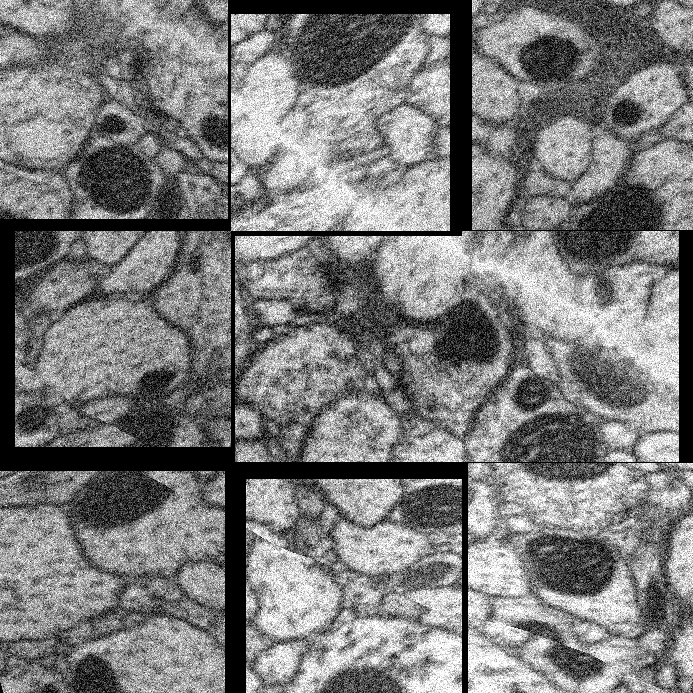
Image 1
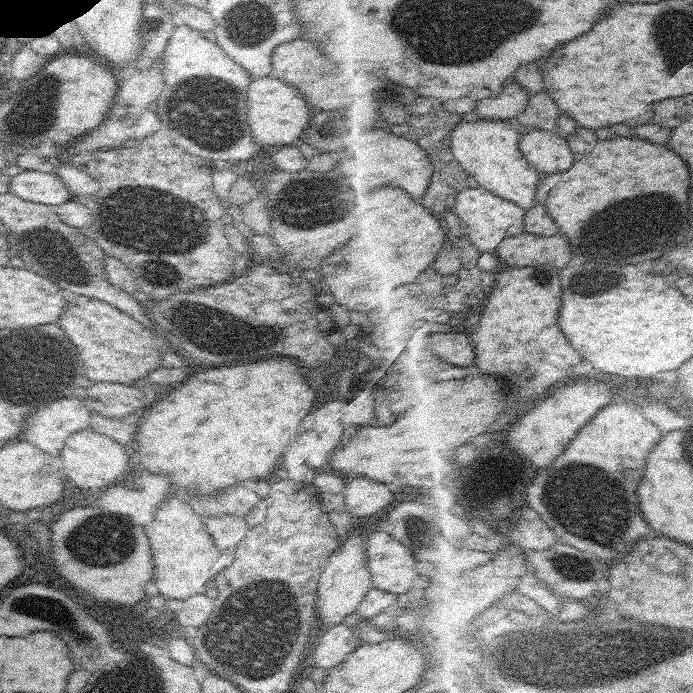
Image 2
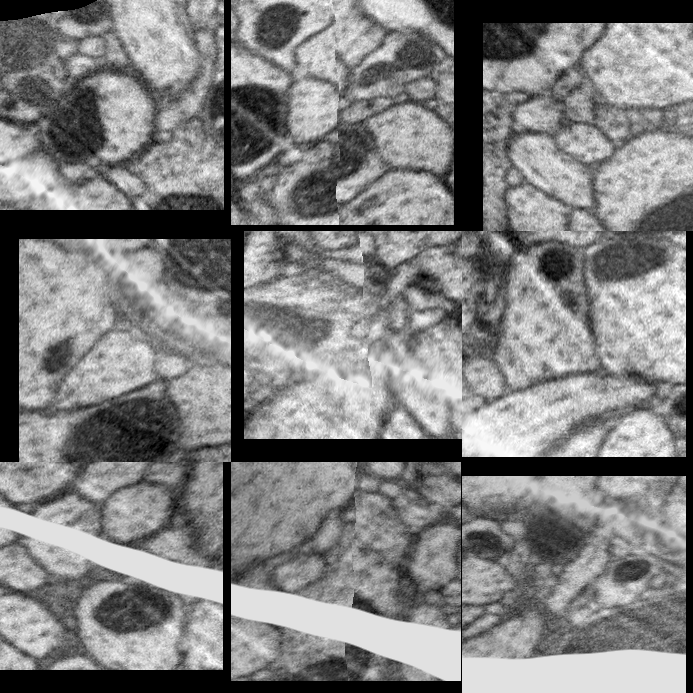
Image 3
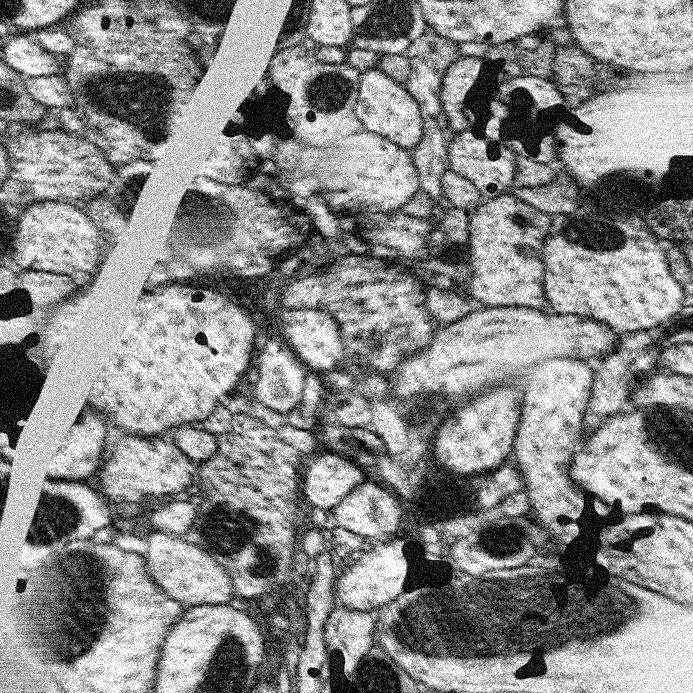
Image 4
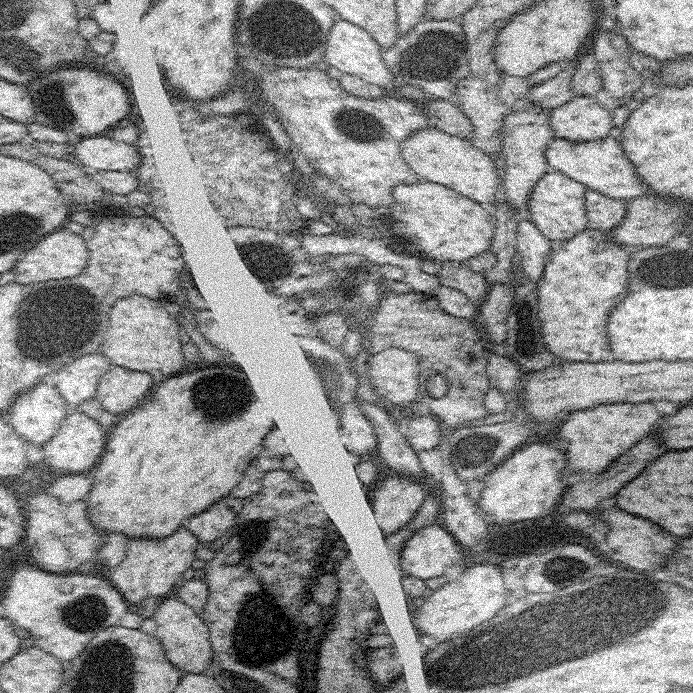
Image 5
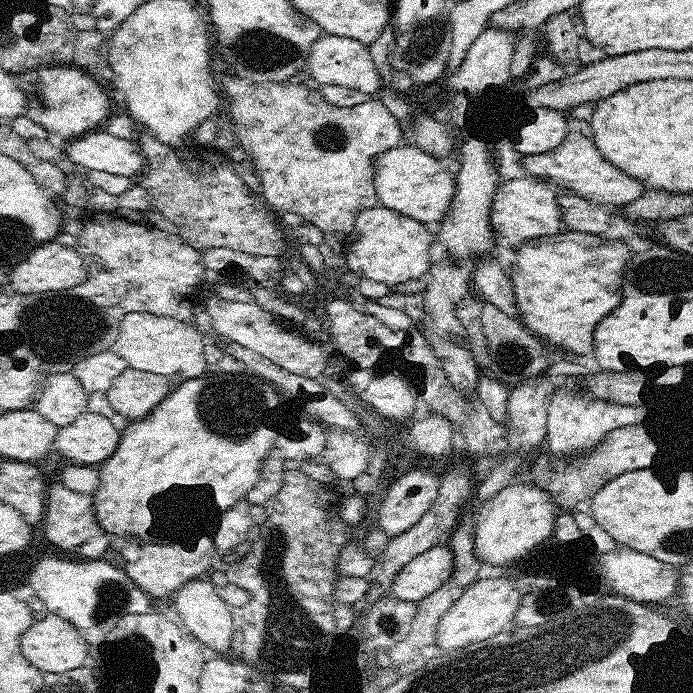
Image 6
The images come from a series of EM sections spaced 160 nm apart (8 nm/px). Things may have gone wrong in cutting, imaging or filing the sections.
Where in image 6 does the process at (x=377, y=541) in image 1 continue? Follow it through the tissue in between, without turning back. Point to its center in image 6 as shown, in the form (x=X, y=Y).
(x=414, y=184)

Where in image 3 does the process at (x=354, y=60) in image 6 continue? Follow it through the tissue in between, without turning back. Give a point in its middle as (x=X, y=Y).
(x=315, y=113)

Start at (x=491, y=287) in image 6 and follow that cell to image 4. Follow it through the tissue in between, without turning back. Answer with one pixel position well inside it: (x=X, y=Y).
(x=463, y=192)

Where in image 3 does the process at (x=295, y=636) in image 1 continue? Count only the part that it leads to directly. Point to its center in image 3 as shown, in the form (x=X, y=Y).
(x=538, y=157)

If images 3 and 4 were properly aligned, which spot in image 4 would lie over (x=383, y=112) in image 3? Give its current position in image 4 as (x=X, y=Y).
(x=364, y=71)

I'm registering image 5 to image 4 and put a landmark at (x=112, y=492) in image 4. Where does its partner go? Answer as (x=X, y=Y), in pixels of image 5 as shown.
(x=129, y=581)

